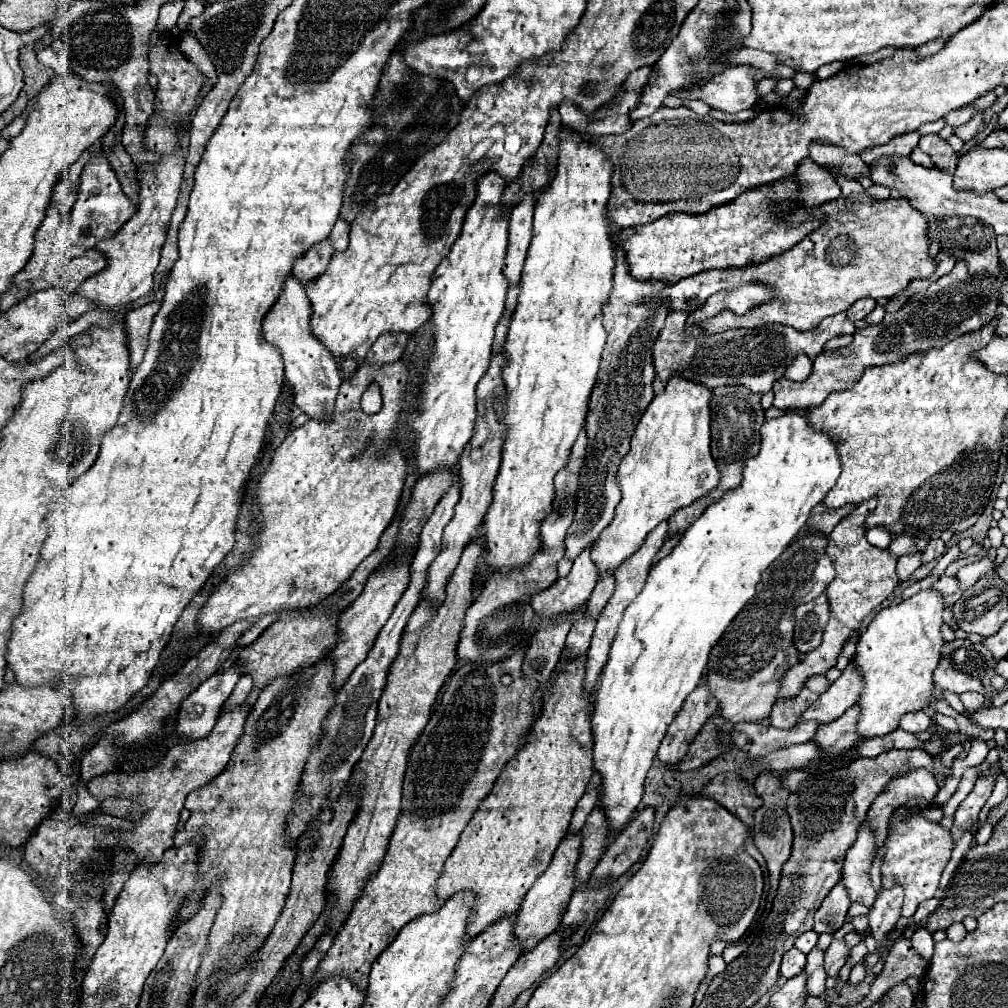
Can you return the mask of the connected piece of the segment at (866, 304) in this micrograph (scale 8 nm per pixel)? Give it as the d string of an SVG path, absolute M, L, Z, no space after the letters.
M859 299L855 305L851 305L851 307L847 309L847 317L849 317L851 321L865 319L865 317L873 311L873 307L875 307L875 301L873 301L873 299Z

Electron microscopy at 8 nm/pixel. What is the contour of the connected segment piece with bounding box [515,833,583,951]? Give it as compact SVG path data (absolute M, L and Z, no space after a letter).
M565 833L565 837L559 843L547 871L543 875L539 875L535 885L527 891L527 895L525 895L523 903L521 903L521 909L519 909L517 923L515 923L515 935L519 937L523 951L533 949L545 935L559 929L563 913L567 909L567 901L571 899L571 893L573 893L575 865L577 865L579 853L581 853L581 843L583 843L581 833Z

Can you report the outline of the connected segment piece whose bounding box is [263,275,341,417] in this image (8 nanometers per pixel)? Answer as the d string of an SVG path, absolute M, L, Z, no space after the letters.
M289 275L285 277L279 299L263 319L263 337L283 357L285 379L291 387L295 405L303 409L303 413L307 413L309 417L325 417L333 411L331 407L337 397L337 389L341 385L341 375L331 353L319 341L315 341L315 337L311 337L309 315L311 315L311 305L307 301L301 281Z

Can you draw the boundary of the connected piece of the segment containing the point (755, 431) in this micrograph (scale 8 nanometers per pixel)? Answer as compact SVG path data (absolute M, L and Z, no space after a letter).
M717 387L713 389L713 399L711 399L711 453L713 459L717 461L717 467L721 471L719 485L703 495L699 501L693 501L689 507L679 509L679 513L673 513L669 519L669 535L671 533L683 533L713 501L717 501L727 489L733 489L741 481L741 469L743 461L753 457L759 451L759 429L765 423L763 409L759 405L761 395L751 393L745 387Z

